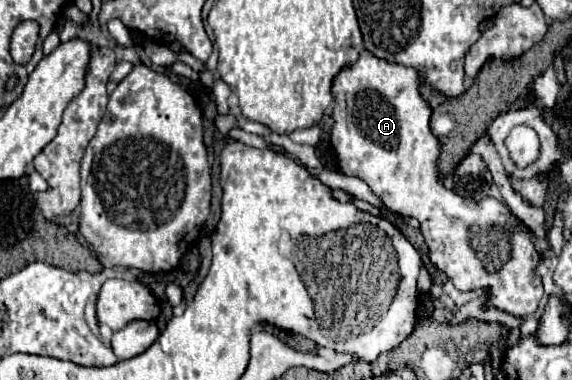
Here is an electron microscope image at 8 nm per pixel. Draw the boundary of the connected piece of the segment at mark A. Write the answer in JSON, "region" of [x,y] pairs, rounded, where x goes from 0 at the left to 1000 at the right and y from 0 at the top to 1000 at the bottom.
{"region":[[[633,134],[615,176],[605,176],[591,192],[580,239],[584,239],[580,387],[594,450],[640,476],[650,508],[661,513],[682,555],[734,582],[734,608],[745,629],[752,687],[783,724],[783,734],[794,745],[797,761],[829,766],[843,755],[857,776],[846,813],[867,808],[906,839],[930,829],[941,813],[951,766],[948,766],[948,734],[937,724],[944,666],[934,650],[927,603],[906,571],[899,571],[881,534],[867,529],[864,518],[850,518],[830,532],[822,521],[801,518],[797,508],[790,508],[773,487],[766,466],[769,376],[752,345],[755,292],[731,245],[731,192],[720,176],[689,171],[654,150],[643,134]]]}

